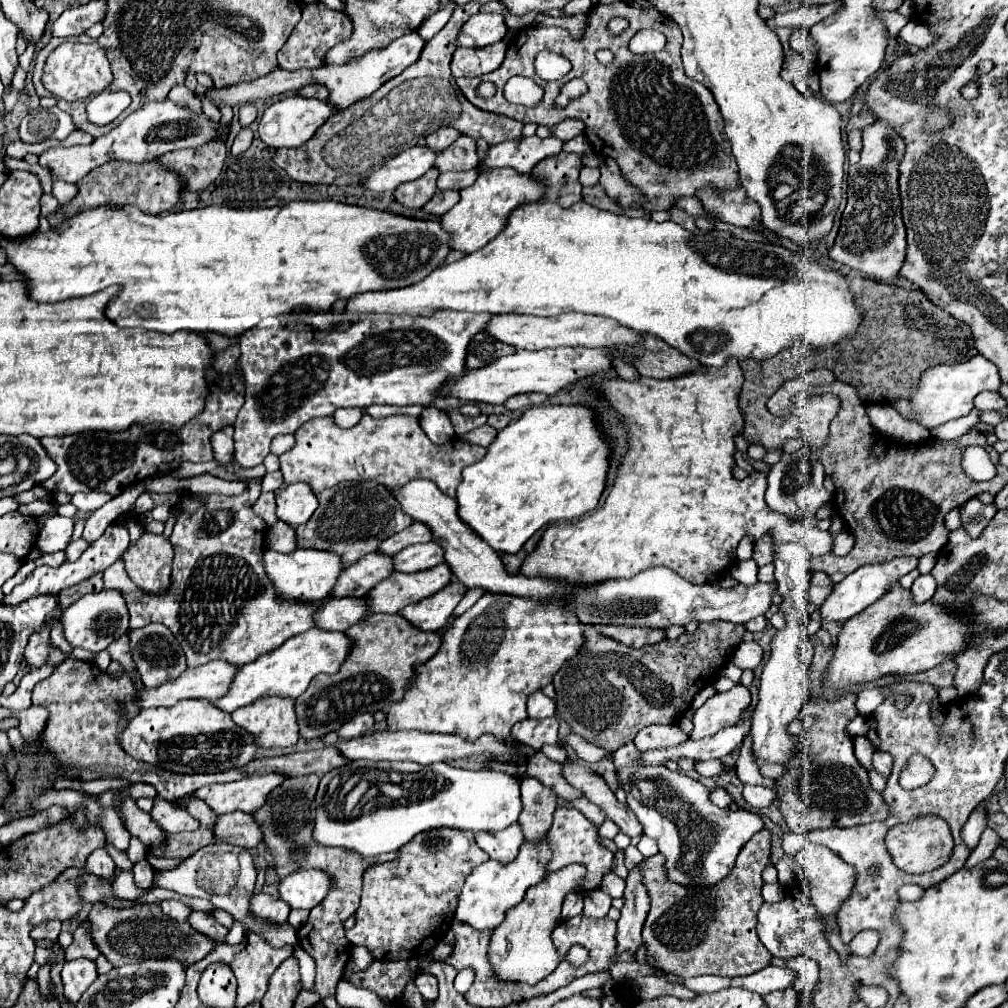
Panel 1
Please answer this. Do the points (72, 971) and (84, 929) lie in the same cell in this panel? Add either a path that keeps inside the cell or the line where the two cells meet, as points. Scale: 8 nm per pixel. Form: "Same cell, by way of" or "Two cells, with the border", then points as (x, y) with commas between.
Two cells, with the border (66, 961), (76, 959), (89, 959), (95, 961)

